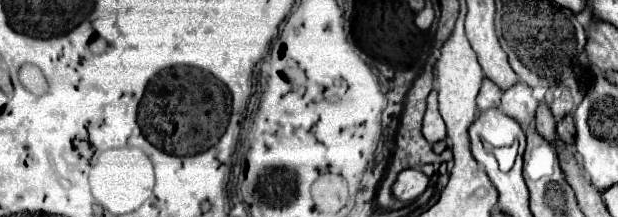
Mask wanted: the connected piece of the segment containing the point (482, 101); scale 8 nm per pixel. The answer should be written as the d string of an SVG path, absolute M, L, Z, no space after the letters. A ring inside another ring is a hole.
M485 77L485 79L483 79L483 87L481 87L479 95L477 95L477 107L479 107L479 111L491 109L491 107L499 107L501 95L503 95L503 91L501 91L493 81L489 81L489 79Z

